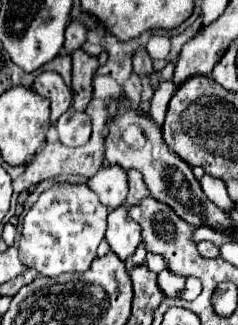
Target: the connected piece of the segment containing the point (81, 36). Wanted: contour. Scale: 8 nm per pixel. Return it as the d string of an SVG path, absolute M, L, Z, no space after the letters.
M70 21L68 29L66 29L66 43L64 43L66 53L72 53L74 49L82 47L82 43L86 41L86 37L88 37L86 25L82 25L80 21Z

